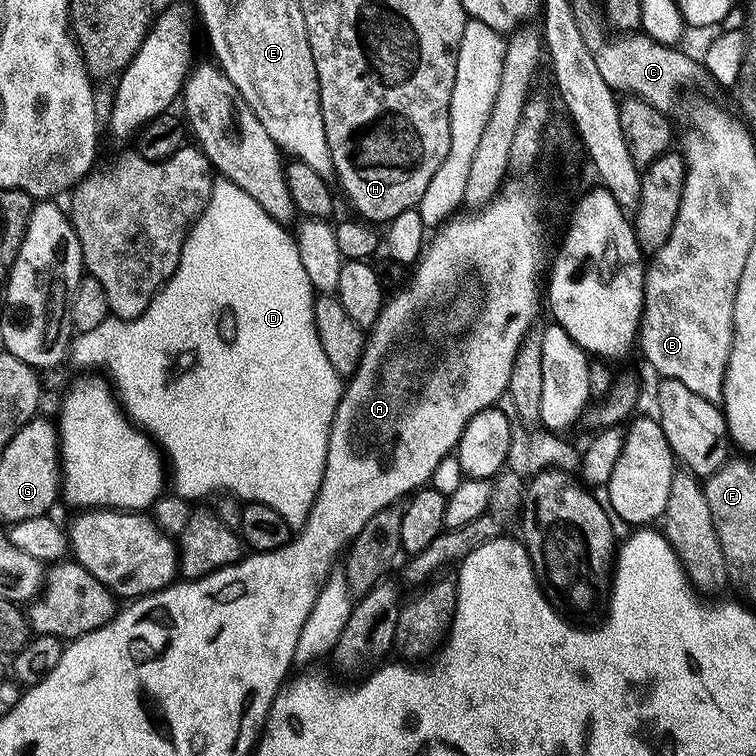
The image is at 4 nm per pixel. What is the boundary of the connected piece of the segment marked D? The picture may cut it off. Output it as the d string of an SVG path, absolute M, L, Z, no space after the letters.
M217 179L202 214L188 232L175 274L156 291L150 306L146 306L144 313L133 320L119 320L109 315L108 319L98 322L94 330L73 335L70 340L70 360L80 368L105 368L108 371L107 379L114 385L115 395L128 419L137 429L149 433L162 449L170 465L170 484L176 487L173 488L175 495L196 502L199 496L225 492L241 502L270 506L286 521L289 528L299 530L306 522L322 482L328 435L340 401L342 377L336 373L334 366L330 366L330 358L326 358L326 350L322 350L322 342L318 342L316 323L312 317L314 289L310 278L306 278L306 272L302 270L295 241L288 231L285 225L270 218L270 214L266 214L266 210L262 210L262 206L258 206L258 202L254 202L246 190L229 180Z

